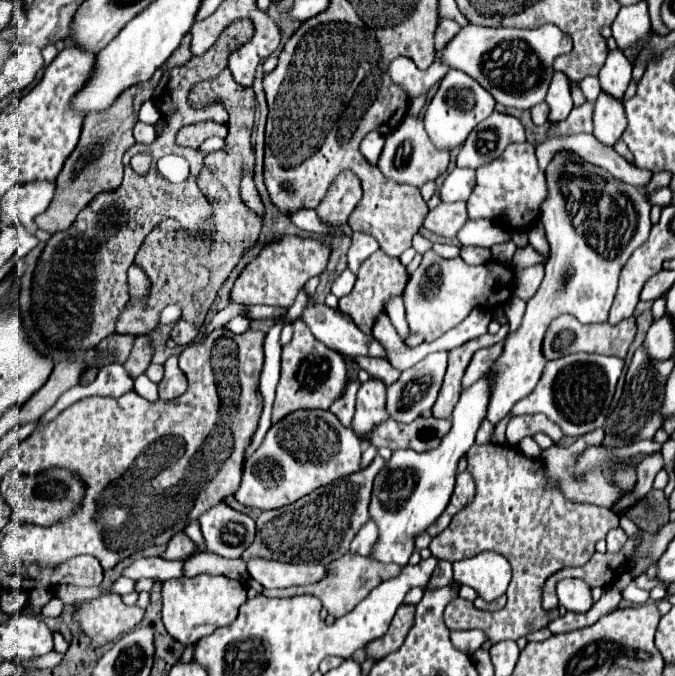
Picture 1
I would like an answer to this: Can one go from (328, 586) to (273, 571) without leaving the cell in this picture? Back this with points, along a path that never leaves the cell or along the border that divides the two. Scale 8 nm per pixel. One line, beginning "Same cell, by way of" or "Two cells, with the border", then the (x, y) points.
Two cells, with the border (263, 589), (284, 589), (292, 586), (315, 584), (324, 578), (326, 565)

